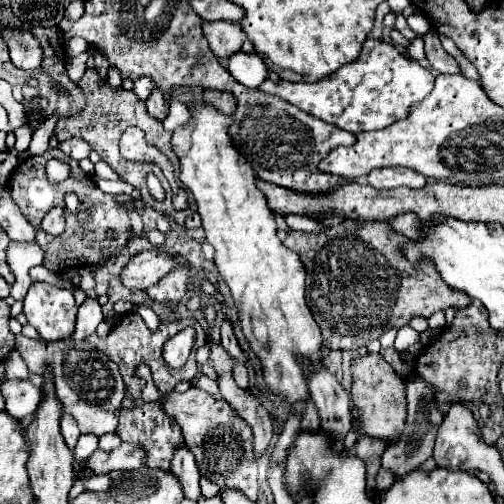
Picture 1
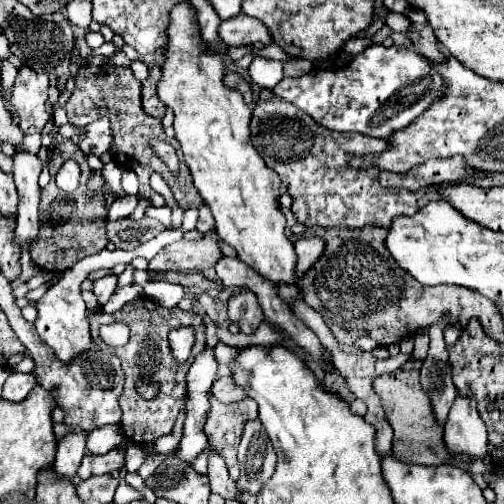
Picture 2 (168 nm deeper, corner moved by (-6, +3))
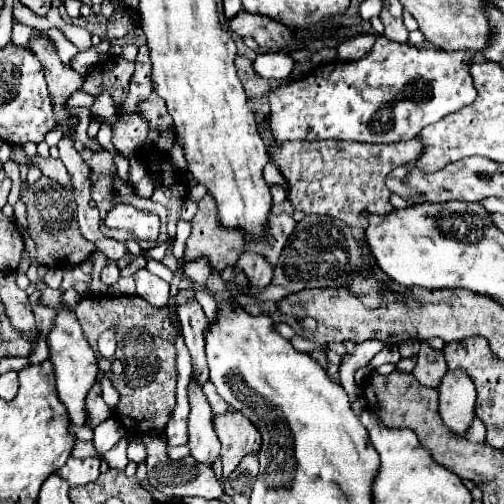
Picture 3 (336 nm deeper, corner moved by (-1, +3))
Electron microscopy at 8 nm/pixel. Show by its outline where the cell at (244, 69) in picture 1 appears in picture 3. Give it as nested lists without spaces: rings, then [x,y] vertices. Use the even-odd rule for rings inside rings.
[[[260,53],[254,59],[254,69],[266,79],[284,79],[296,67],[296,61],[286,53]]]

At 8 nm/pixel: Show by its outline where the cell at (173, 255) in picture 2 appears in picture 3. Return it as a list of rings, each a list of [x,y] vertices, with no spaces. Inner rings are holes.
[[[210,193],[198,203],[198,213],[192,219],[192,233],[186,241],[186,259],[206,255],[214,269],[224,271],[228,265],[238,263],[246,245],[246,231],[226,229],[218,221],[216,201]]]

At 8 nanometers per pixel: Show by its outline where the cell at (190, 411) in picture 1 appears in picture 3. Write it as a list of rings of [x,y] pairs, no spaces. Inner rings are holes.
[[[238,411],[216,415],[214,429],[222,441],[222,465],[224,477],[228,477],[242,457],[260,451],[260,431],[250,423],[250,419],[242,417]]]

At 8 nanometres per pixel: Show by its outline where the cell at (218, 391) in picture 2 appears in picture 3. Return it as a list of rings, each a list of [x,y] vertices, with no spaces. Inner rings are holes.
[[[206,383],[206,385],[204,385],[204,395],[206,396],[212,412],[215,415],[224,414],[228,411],[229,405],[221,397],[216,395],[212,383]]]

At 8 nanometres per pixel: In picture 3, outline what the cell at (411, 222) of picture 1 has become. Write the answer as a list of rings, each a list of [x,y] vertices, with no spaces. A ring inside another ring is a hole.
[[[260,129],[260,135],[266,145],[272,145],[270,153],[278,161],[278,167],[284,171],[284,177],[290,183],[290,193],[288,201],[296,211],[304,211],[306,215],[330,215],[342,219],[346,225],[350,225],[356,231],[366,229],[366,211],[392,211],[390,205],[390,193],[384,183],[386,175],[406,163],[414,163],[418,155],[422,155],[424,145],[418,139],[410,139],[408,143],[392,143],[386,147],[370,145],[370,143],[338,143],[338,141],[290,141],[290,143],[278,143],[272,135],[270,129]]]

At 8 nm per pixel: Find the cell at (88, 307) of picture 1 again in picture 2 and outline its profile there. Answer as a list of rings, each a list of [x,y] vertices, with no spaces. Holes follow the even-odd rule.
[[[107,275],[107,277],[101,277],[101,279],[95,281],[93,293],[97,295],[97,307],[89,311],[91,315],[103,311],[103,303],[109,301],[109,297],[111,297],[113,291],[115,291],[115,287],[117,287],[117,275]]]

